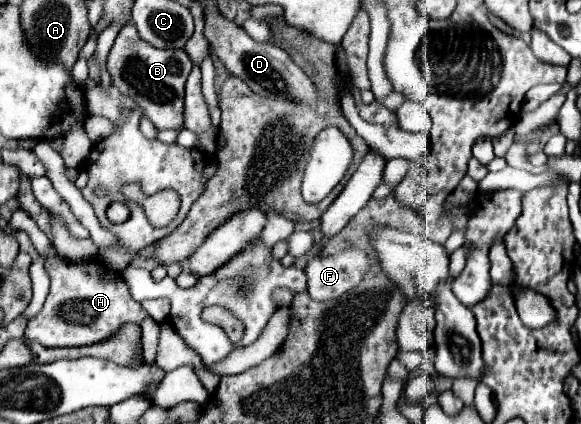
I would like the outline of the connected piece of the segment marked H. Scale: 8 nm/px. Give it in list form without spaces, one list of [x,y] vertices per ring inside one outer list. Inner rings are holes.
[[[58,258],[46,264],[50,276],[50,294],[38,316],[28,320],[24,338],[38,342],[46,348],[60,346],[86,346],[106,340],[122,324],[140,324],[146,318],[144,308],[130,296],[124,280],[118,274],[106,272],[98,258],[88,258],[80,262],[68,262]],[[70,302],[70,310],[60,310]]]

